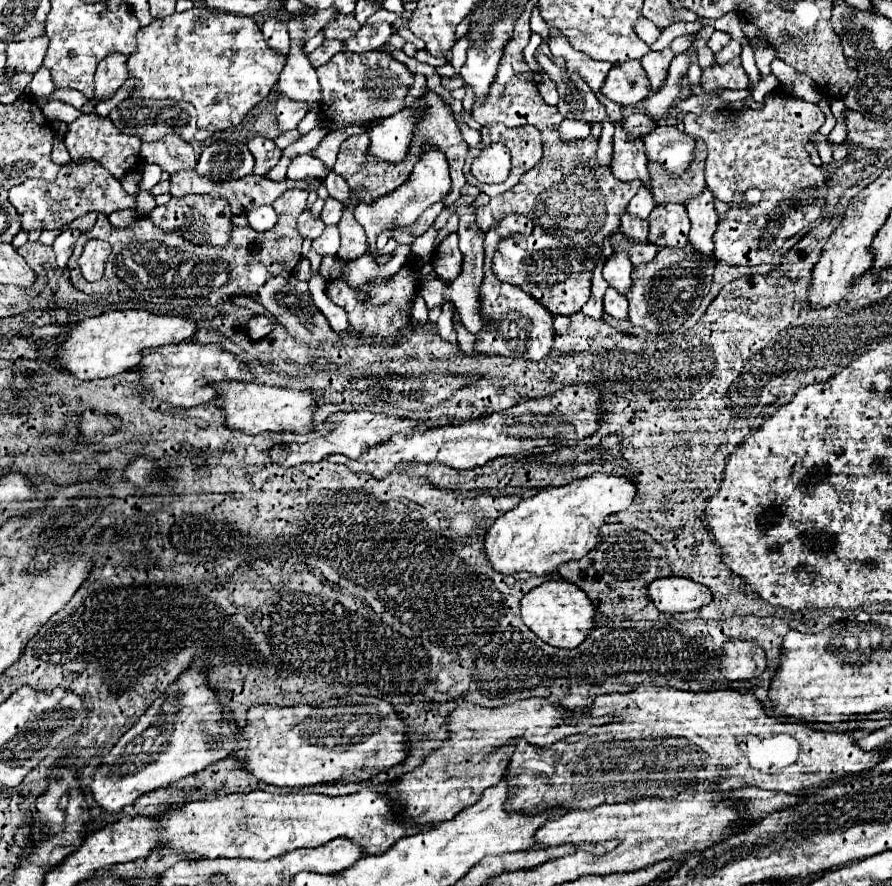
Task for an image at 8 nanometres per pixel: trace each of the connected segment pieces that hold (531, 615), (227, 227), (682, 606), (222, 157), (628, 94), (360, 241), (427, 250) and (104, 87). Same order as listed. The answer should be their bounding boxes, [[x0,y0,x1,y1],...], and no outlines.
[[521,579,595,649],[149,195,231,247],[647,577,711,613],[195,139,253,181],[599,61,649,105],[337,187,367,261],[411,223,439,261],[95,53,127,99]]

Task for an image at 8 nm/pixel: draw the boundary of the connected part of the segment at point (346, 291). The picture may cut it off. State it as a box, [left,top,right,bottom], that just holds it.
[325,265,419,341]

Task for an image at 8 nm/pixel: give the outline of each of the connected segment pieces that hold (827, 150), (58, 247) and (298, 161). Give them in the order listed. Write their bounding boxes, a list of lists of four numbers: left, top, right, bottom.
[[811,133,833,165],[53,229,81,269],[287,155,331,181]]

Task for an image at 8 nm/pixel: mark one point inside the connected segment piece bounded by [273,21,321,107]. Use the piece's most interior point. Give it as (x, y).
(298, 80)

